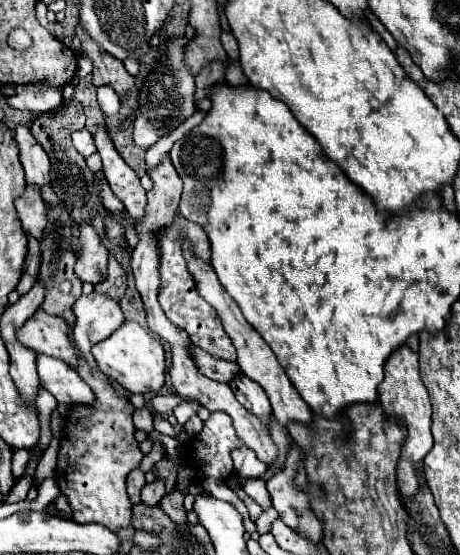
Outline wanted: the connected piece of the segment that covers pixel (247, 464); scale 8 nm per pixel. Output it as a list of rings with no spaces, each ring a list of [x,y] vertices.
[[[246,446],[232,450],[232,460],[234,460],[234,470],[242,480],[258,478],[266,472],[266,464],[260,462],[258,456]]]

